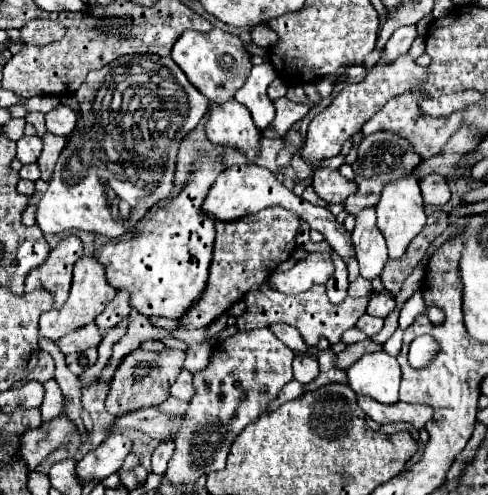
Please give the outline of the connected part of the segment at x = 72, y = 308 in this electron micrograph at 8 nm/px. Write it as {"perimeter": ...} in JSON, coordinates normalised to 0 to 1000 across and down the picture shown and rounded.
{"perimeter":[[[172,519],[172,527],[160,527],[160,535],[152,539],[148,584],[143,584],[135,612],[119,628],[107,624],[107,628],[86,632],[82,653],[78,653],[82,681],[119,693],[131,677],[148,673],[152,665],[164,665],[164,661],[189,653],[213,628],[213,620],[234,604],[234,592],[238,592],[238,584],[221,576],[221,568],[213,560],[213,539],[201,531],[201,523],[197,519]]]}

